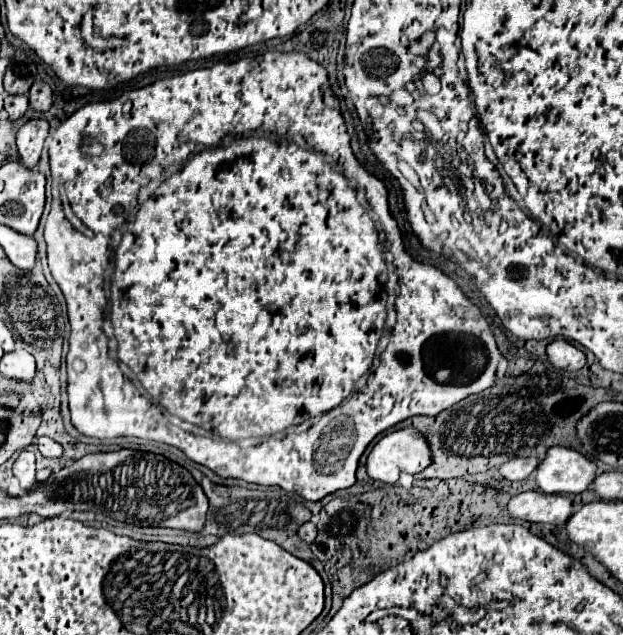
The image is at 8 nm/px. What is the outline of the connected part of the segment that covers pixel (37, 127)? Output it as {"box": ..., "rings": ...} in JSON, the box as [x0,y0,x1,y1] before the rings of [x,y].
{"box":[17,120,49,168],"rings":[[[29,120],[17,130],[17,148],[23,166],[27,168],[37,166],[47,134],[49,134],[47,120]]]}

